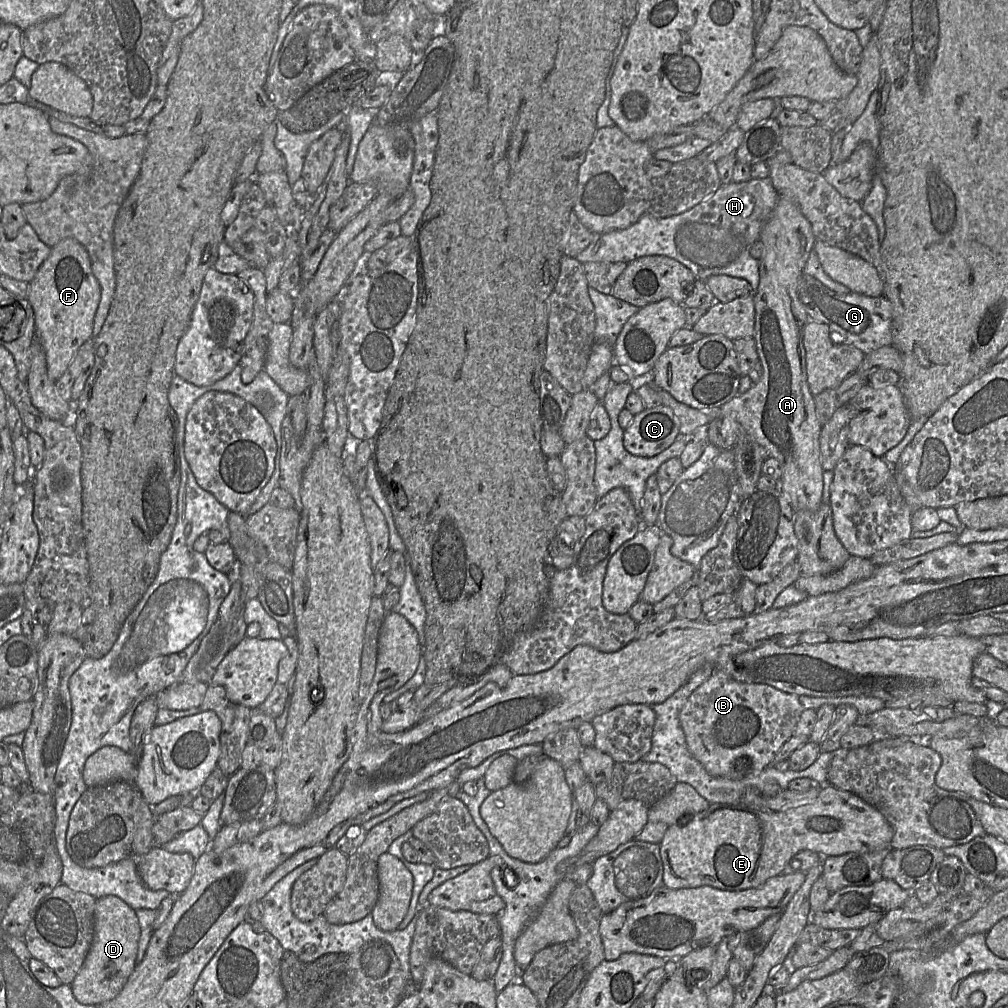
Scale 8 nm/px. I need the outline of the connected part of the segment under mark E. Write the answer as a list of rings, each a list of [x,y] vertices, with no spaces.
[[[824,785],[820,788],[818,796],[809,803],[802,804],[797,807],[780,810],[778,812],[761,812],[757,810],[748,810],[738,805],[726,805],[720,803],[710,803],[709,807],[692,815],[692,819],[684,819],[680,817],[676,824],[668,826],[666,832],[661,840],[660,855],[663,863],[663,885],[670,889],[681,888],[696,888],[701,886],[710,886],[720,890],[738,891],[756,888],[762,885],[769,878],[782,874],[786,863],[798,852],[803,850],[811,850],[822,857],[839,856],[850,852],[877,852],[882,850],[889,850],[891,848],[891,841],[893,838],[893,828],[886,818],[875,807],[866,803],[860,797],[853,793],[837,789],[831,785]]]

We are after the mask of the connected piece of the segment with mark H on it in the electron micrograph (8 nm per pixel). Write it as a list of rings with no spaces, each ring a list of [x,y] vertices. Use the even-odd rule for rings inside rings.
[[[770,176],[747,182],[731,182],[722,185],[714,194],[681,214],[665,218],[644,214],[628,228],[594,234],[593,241],[576,259],[582,264],[631,263],[643,256],[664,255],[689,268],[696,279],[705,281],[719,274],[743,278],[754,292],[760,280],[759,260],[752,257],[750,248],[760,240],[761,231],[779,197]]]

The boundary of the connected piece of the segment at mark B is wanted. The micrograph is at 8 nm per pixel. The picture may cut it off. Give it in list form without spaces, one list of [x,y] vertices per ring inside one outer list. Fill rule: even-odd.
[[[716,669],[689,695],[679,711],[679,723],[687,748],[710,775],[739,780],[759,775],[773,760],[781,746],[793,735],[804,709],[796,694],[767,684],[738,682],[723,670]]]

